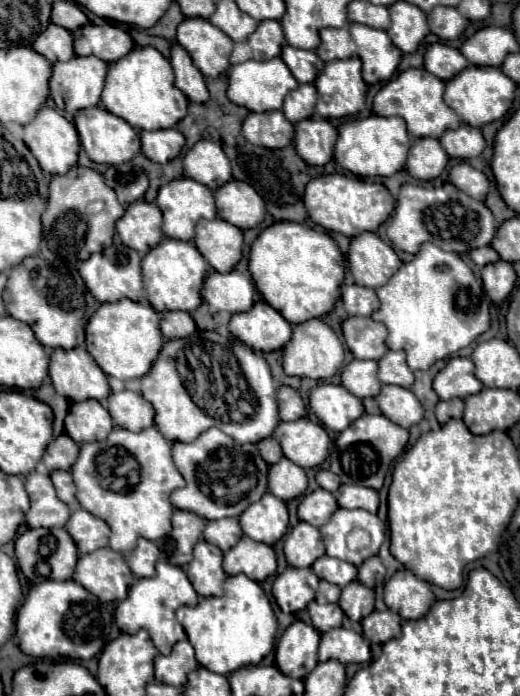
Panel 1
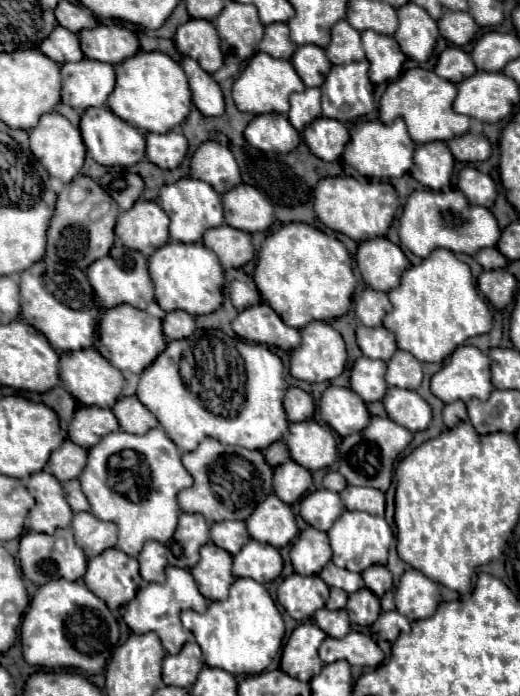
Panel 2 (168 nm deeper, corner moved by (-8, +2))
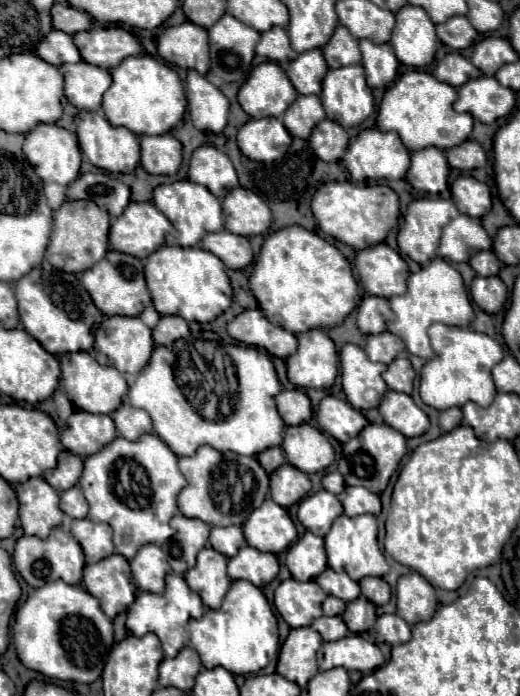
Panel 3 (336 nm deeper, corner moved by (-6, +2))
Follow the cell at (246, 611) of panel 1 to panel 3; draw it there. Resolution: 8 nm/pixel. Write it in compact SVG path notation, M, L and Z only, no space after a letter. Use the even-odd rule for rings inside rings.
M246 580L232 582L222 608L208 610L200 620L188 620L190 644L206 668L222 666L232 674L256 674L278 654L278 622L266 596Z

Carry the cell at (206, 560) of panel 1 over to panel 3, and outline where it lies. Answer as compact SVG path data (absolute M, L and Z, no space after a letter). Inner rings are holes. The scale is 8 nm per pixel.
M206 546L198 552L196 566L184 574L190 590L196 592L202 602L212 610L220 608L222 598L232 584L226 576L226 562L226 556L216 552L212 546Z

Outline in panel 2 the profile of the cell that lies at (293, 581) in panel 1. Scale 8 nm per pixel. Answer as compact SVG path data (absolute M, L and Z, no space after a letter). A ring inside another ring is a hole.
M294 572L280 584L278 602L286 608L286 612L294 620L304 622L312 618L312 614L326 604L328 592L330 588L318 574L302 576Z

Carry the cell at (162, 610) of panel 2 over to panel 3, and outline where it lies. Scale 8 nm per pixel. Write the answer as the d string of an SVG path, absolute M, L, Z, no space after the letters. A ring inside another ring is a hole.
M168 574L166 578L166 592L164 594L152 594L152 592L138 592L136 600L128 608L128 620L126 626L134 636L144 636L146 632L154 632L160 642L162 650L166 656L176 656L180 648L188 644L188 634L186 634L186 622L190 618L201 618L204 614L204 604L202 600L188 588L186 580L178 574Z

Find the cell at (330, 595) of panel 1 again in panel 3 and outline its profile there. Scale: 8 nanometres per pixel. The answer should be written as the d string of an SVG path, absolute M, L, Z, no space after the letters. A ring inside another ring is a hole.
M328 596L324 600L324 614L326 616L342 616L344 608L346 608L346 604L342 600L336 600L334 596Z

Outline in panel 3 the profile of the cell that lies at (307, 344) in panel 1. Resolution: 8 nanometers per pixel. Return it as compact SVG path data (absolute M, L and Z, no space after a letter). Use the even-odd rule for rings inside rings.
M320 328L298 336L298 350L286 358L288 380L298 388L330 388L338 376L334 342Z

